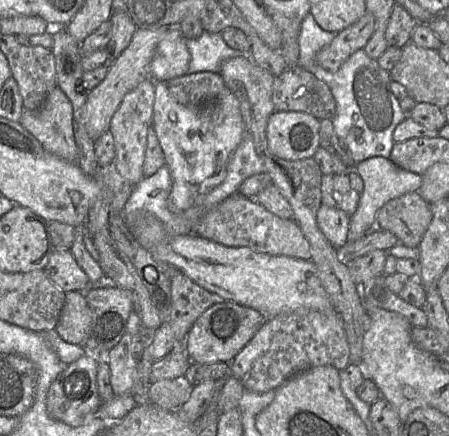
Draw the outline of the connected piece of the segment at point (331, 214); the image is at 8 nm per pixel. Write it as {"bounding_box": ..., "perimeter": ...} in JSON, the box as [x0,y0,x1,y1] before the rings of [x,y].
{"bounding_box":[316,205,350,249],"perimeter":[[[321,205],[316,220],[328,242],[336,249],[341,249],[348,242],[350,218],[340,209]]]}

